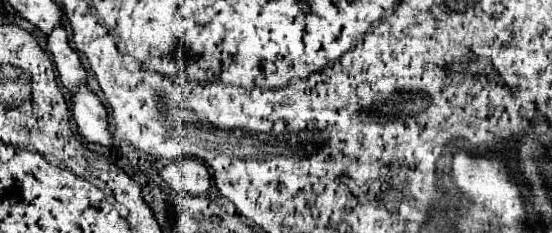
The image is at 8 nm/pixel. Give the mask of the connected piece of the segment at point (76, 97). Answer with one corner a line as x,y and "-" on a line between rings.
79,84
79,88
71,92
71,112
77,130
85,140
111,146
111,134
107,130
107,110
87,84

